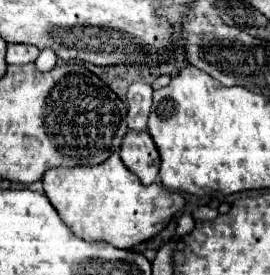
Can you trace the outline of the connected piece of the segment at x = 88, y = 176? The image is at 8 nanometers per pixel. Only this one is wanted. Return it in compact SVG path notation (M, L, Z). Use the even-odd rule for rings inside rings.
M118 153L96 167L56 167L42 177L44 193L62 217L62 221L90 243L110 243L120 249L132 249L134 245L158 235L172 217L172 193L154 183L144 187L136 175L132 175L122 163Z

